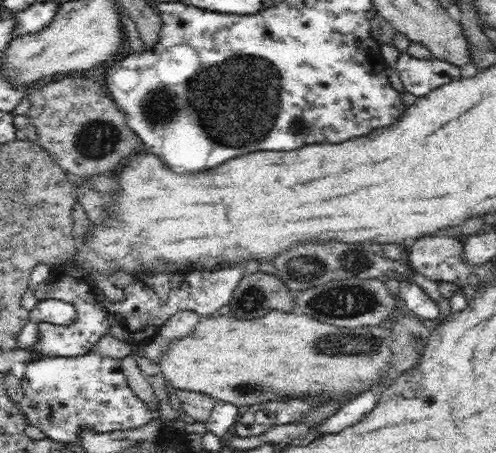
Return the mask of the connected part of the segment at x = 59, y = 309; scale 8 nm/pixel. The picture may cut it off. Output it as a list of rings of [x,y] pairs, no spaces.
[[[49,297],[39,300],[39,304],[29,310],[29,321],[39,323],[51,323],[54,325],[67,326],[76,319],[76,307],[69,301],[57,300]]]

